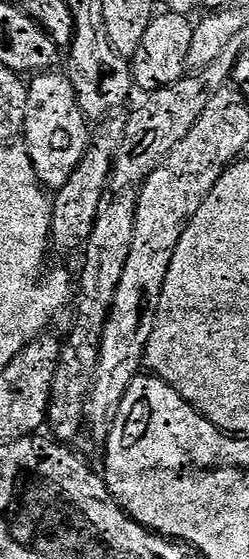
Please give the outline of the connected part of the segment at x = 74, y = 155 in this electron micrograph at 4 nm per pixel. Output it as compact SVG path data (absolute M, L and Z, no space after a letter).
M60 70L42 71L28 80L27 117L23 132L23 146L35 165L37 180L46 189L67 185L67 177L75 173L83 153L89 147L91 123L85 118L77 100L73 82Z

